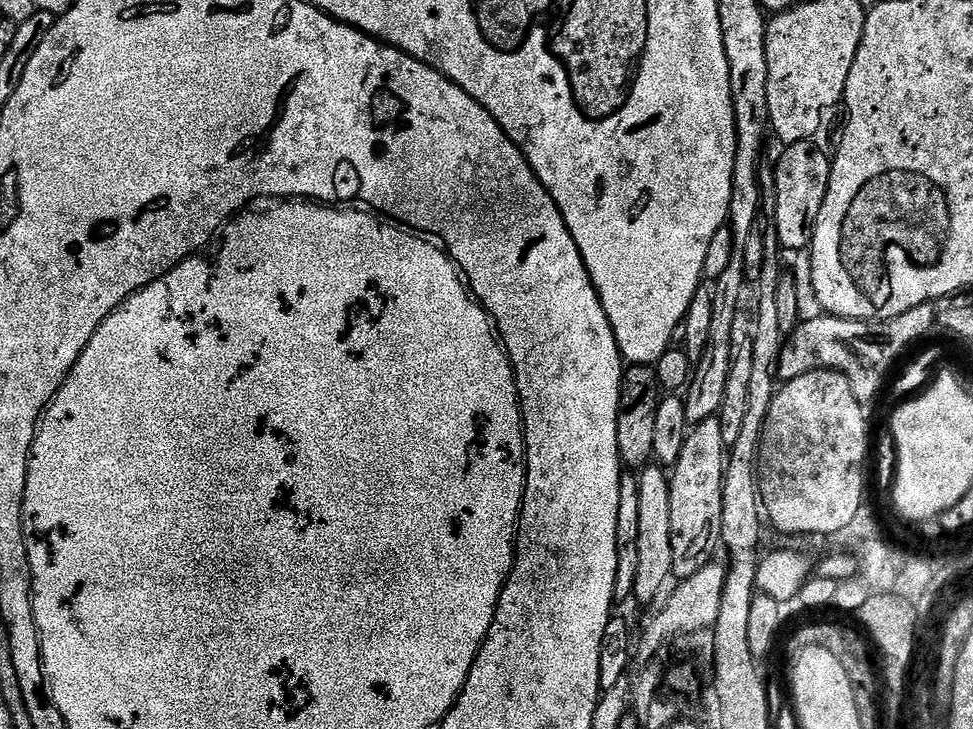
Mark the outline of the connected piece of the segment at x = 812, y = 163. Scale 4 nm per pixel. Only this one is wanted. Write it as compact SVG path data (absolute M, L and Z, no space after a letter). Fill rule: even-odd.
M812 140L787 145L783 151L780 161L774 164L776 173L774 230L785 253L800 252L803 248L804 251L811 249L814 230L818 226L818 214L822 210L822 202L826 202L832 162L829 153L824 153Z

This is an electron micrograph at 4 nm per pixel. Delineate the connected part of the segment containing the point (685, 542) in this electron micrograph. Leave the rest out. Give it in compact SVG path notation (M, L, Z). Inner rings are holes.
M713 418L695 425L686 438L686 446L682 446L682 454L678 454L678 462L671 469L668 485L670 486L670 546L674 546L674 562L672 575L676 578L693 576L702 566L713 563L716 547L722 541L722 500L726 467L726 446L722 442L722 426L719 419Z

